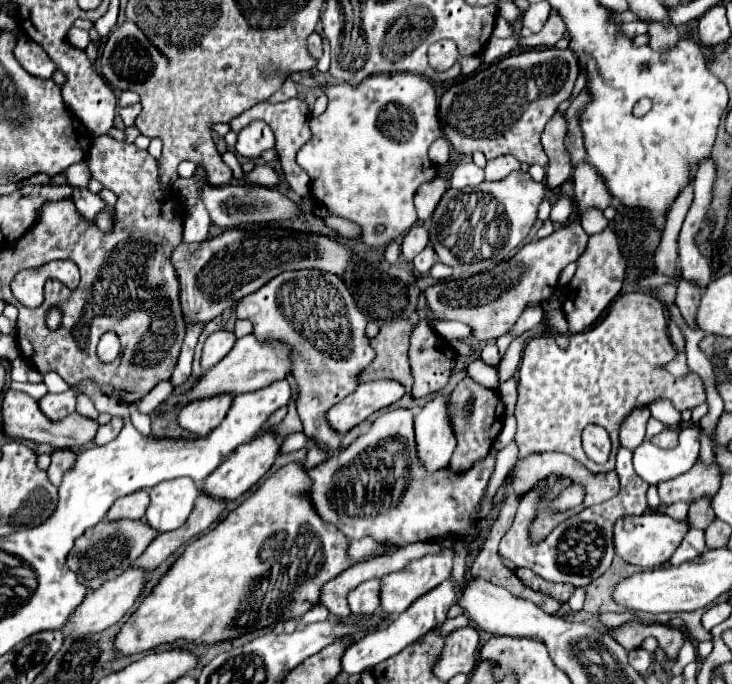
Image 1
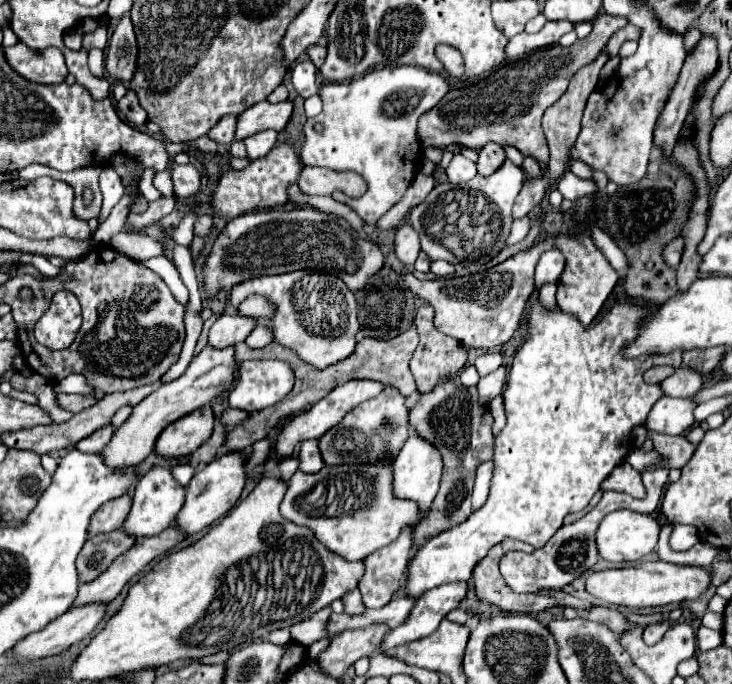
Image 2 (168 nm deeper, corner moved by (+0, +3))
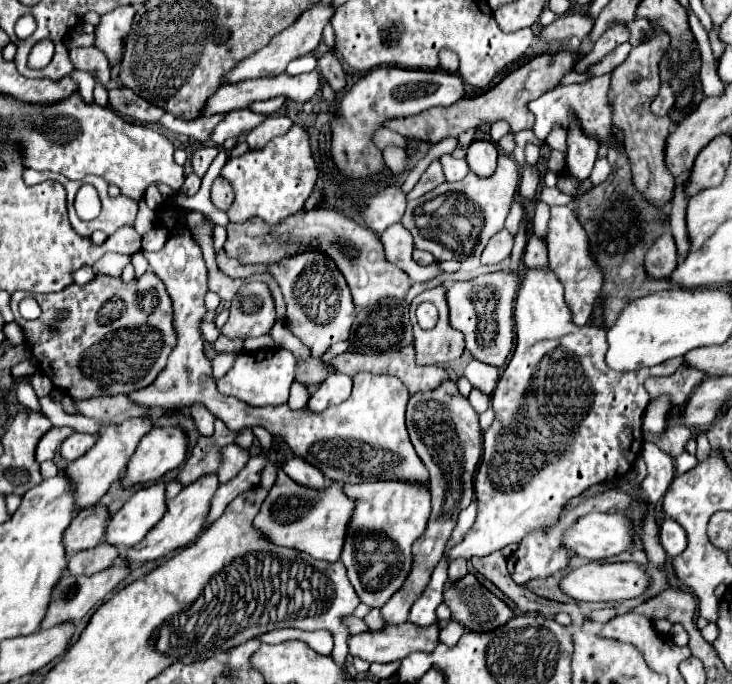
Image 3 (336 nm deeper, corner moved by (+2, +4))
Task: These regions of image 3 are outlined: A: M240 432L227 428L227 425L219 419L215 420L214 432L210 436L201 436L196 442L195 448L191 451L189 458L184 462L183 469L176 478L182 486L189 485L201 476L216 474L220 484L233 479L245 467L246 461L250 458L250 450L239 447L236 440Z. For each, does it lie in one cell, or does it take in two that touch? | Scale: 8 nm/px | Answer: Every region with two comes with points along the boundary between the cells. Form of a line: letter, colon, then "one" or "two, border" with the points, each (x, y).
A: two, border (235, 444), (228, 444), (221, 451), (222, 461), (216, 473)

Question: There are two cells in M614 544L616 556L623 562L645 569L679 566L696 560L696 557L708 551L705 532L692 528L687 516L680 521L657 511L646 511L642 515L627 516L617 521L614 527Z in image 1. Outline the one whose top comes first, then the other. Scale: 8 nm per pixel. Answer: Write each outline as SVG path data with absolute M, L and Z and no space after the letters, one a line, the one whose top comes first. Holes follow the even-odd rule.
M646 511L642 515L627 516L617 521L614 527L616 556L619 556L623 562L645 569L669 565L671 556L676 552L679 544L684 541L685 535L691 528L687 516L681 521L657 511Z
M691 528L685 535L684 541L679 544L676 552L671 556L669 565L679 566L687 561L696 560L708 551L705 532L698 528Z

